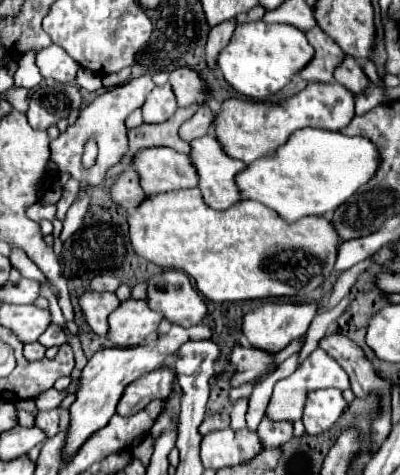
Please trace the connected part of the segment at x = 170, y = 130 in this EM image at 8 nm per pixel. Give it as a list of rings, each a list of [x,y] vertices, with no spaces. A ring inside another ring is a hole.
[[[189,107],[189,109],[179,109],[167,123],[159,123],[159,125],[149,125],[149,123],[143,123],[135,129],[129,129],[127,131],[127,137],[129,137],[129,151],[123,155],[123,159],[111,167],[107,171],[107,179],[111,177],[117,177],[121,171],[125,171],[127,167],[131,167],[131,157],[139,151],[139,149],[145,149],[145,147],[171,147],[179,153],[189,153],[189,143],[179,139],[177,135],[177,129],[179,125],[189,119],[193,113],[197,111],[197,107]]]

